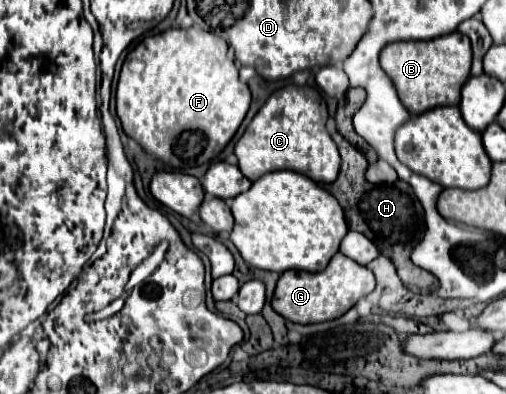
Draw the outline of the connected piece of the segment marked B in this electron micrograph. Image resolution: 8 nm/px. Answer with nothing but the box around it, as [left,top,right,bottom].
[381,31,471,115]

